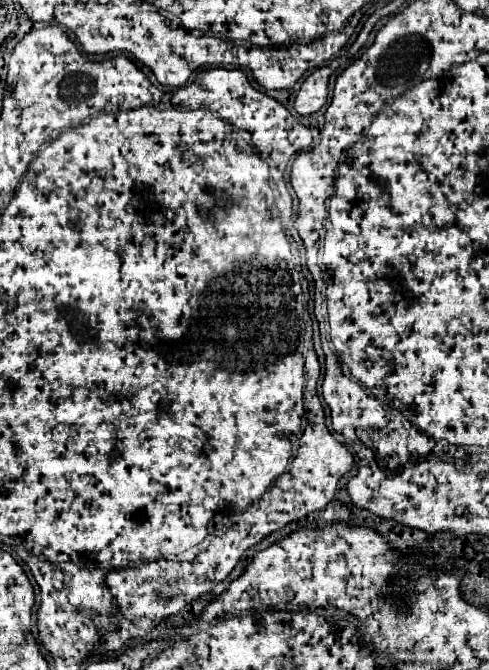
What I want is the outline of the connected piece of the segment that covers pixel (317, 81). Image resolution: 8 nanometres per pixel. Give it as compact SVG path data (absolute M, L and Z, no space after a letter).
M324 66L324 68L314 70L304 80L304 84L302 84L302 88L300 88L298 96L296 96L296 102L294 102L294 108L296 108L298 114L302 114L302 116L314 114L326 104L330 76L332 76L332 70L328 66Z

